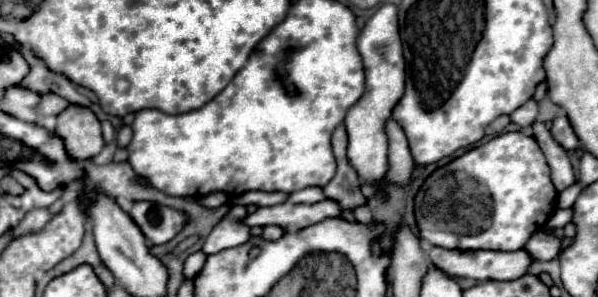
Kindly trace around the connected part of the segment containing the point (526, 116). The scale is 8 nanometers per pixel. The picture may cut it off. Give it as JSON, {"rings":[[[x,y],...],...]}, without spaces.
{"rings":[[[528,100],[524,106],[520,106],[518,110],[514,110],[514,112],[510,114],[510,118],[512,118],[512,122],[514,122],[514,124],[518,124],[518,126],[526,128],[526,126],[534,124],[536,114],[538,114],[538,104],[536,104],[534,100]]]}

